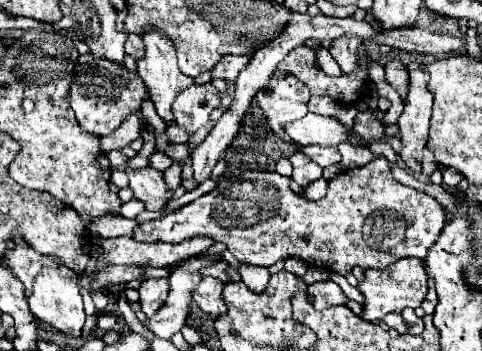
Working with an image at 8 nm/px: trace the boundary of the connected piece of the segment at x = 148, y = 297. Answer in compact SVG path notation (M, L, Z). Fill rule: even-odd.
M150 278L142 282L142 286L138 288L140 306L148 318L152 318L152 314L156 314L160 306L164 306L164 300L168 298L168 290L170 290L168 278Z

